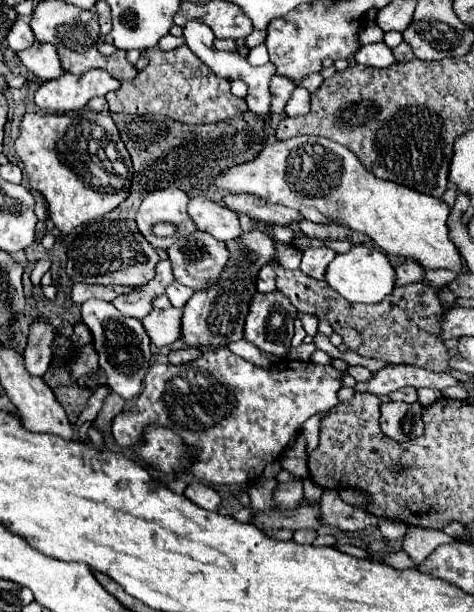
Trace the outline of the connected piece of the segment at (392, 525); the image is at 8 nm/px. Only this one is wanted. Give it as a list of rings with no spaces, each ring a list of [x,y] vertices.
[[[388,521],[388,523],[380,523],[378,529],[386,541],[398,541],[404,537],[404,523]]]

